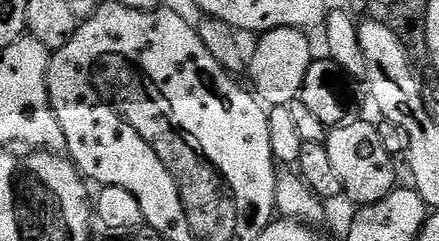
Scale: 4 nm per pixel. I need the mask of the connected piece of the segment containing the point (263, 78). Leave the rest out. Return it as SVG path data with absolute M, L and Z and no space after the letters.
M276 28L270 32L260 33L257 45L247 60L247 77L252 91L266 105L288 106L298 99L307 78L307 70L313 64L315 53L309 45L304 31L299 28Z

